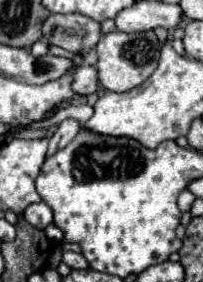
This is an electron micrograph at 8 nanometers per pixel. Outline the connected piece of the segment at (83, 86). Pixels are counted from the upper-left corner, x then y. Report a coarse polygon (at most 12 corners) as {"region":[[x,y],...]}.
{"region":[[77,66],[73,92],[89,96],[97,90],[97,68]]}

